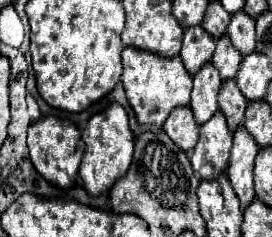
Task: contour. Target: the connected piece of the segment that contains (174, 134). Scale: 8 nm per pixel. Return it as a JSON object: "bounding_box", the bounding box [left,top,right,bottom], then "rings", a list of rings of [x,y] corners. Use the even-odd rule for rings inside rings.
{"bounding_box":[163,108,199,152],"rings":[[[175,108],[169,118],[163,124],[163,130],[167,132],[167,136],[185,152],[191,150],[197,144],[199,138],[199,124],[193,118],[193,110],[191,108]]]}

